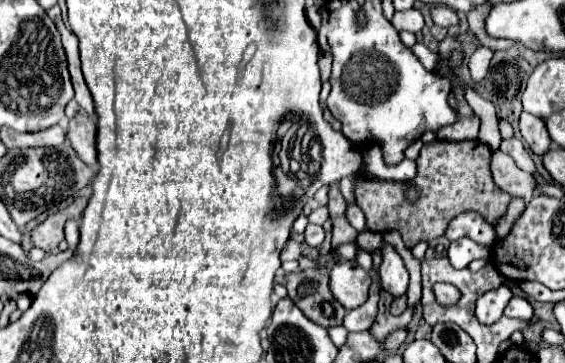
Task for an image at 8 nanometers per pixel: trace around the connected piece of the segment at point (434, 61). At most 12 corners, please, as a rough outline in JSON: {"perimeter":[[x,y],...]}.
{"perimeter":[[422,43],[411,48],[428,71],[439,62],[438,54]]}

